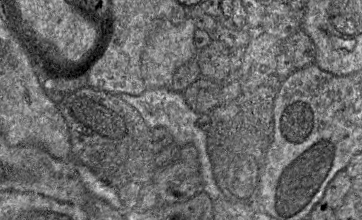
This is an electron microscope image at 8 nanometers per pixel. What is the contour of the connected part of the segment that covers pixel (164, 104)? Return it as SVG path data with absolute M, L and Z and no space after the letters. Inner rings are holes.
M170 88L146 89L144 93L138 96L127 94L116 94L122 100L135 108L142 116L146 125L152 130L155 128L165 128L173 137L174 143L179 146L187 144L193 145L198 151L198 161L202 177L202 190L209 195L215 202L224 198L219 189L213 174L211 160L207 150L207 132L198 125L199 115L187 104L183 93L173 91Z

